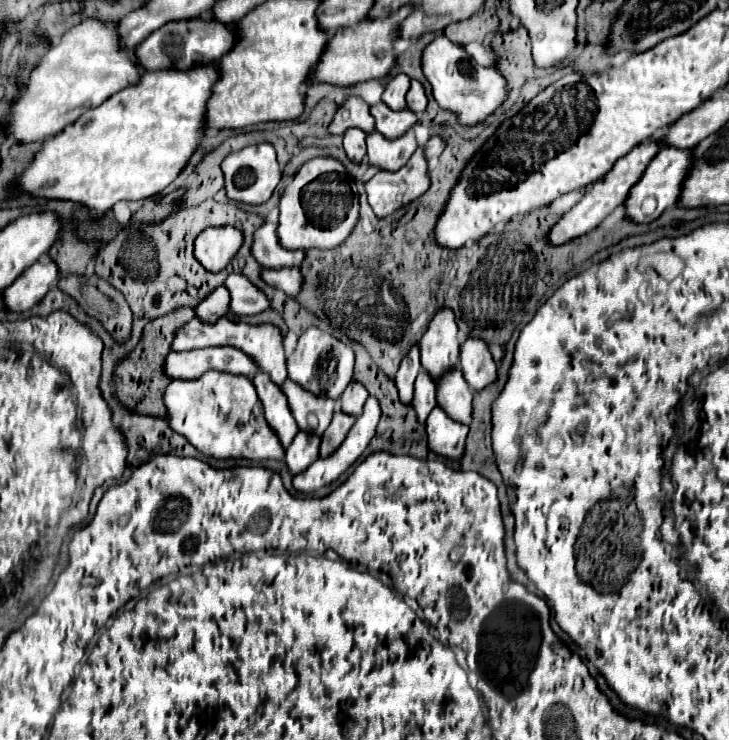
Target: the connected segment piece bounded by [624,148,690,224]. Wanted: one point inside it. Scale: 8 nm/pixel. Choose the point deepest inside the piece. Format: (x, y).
(660, 182)

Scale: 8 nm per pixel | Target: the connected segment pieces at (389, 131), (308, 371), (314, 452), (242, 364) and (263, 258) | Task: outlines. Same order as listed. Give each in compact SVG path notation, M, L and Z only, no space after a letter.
M384 102L376 104L370 108L370 114L374 116L376 120L376 132L380 132L382 136L386 138L398 138L402 136L408 128L412 128L416 124L416 114L410 112L410 110L398 110L398 112L392 112L388 110L388 106Z
M314 326L300 336L296 350L288 358L288 378L318 398L338 400L344 388L352 382L352 368L354 368L352 348Z
M298 432L292 444L286 448L286 466L290 474L300 474L304 468L308 468L318 458L318 446L320 438L312 436L310 432Z
M204 348L188 352L170 352L164 360L164 374L170 380L194 380L208 370L230 374L254 374L256 364L236 348Z
M264 222L254 232L254 242L250 246L250 254L256 258L256 262L262 268L284 268L284 266L298 266L300 260L304 260L302 250L286 250L280 248L280 242L276 240L276 224L268 226L272 222Z

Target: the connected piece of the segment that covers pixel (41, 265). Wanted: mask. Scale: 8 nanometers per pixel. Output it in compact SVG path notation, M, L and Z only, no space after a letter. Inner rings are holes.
M40 258L2 292L8 312L26 312L36 306L48 292L50 284L58 280L58 268L50 258Z

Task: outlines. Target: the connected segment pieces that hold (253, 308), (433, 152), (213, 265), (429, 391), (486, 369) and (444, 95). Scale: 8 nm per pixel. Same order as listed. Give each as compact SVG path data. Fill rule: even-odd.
M230 274L224 280L224 286L230 292L230 312L236 316L254 316L268 308L268 298L254 288L246 276Z
M438 134L430 136L430 140L426 142L426 148L424 148L424 154L426 154L426 158L440 156L440 154L442 154L442 150L444 150L444 146L446 146L446 142L442 140L442 136L438 136Z
M232 226L206 228L194 240L194 258L208 272L220 272L236 254L236 248L240 248L240 240L240 232Z
M424 370L416 378L416 396L412 400L412 406L416 410L420 424L424 424L428 414L432 412L432 408L438 406L436 404L436 384L432 384L432 380L428 380L428 376L424 376Z
M466 340L460 350L460 364L466 382L476 390L484 390L496 380L496 362L482 340Z
M436 36L422 52L422 72L432 86L432 96L440 104L440 108L452 110L458 114L462 124L474 126L490 116L506 98L506 84L504 78L496 72L496 68L478 66L472 58L464 52L464 48L452 44L444 36Z

